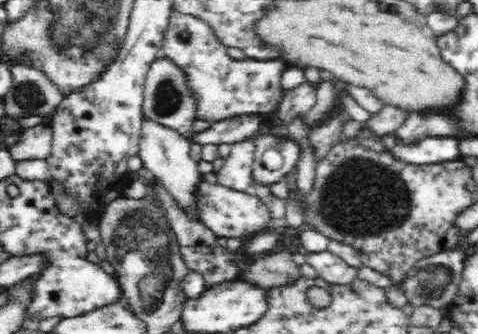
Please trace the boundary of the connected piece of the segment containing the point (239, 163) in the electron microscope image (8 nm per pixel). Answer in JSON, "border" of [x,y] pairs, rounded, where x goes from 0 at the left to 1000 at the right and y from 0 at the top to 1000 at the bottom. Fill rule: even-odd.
{"border":[[[523,413],[481,431],[481,458],[464,503],[452,515],[456,548],[500,575],[525,572],[531,554],[531,452]]]}

